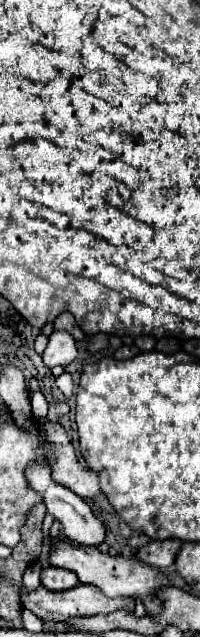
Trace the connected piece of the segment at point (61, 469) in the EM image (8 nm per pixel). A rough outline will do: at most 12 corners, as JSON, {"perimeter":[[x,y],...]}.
{"perimeter":[[42,421],[56,449],[52,479],[82,499],[102,495],[98,473],[76,461],[62,425]]}

